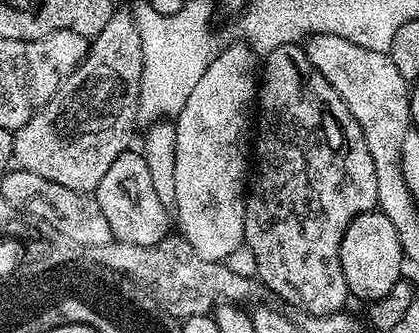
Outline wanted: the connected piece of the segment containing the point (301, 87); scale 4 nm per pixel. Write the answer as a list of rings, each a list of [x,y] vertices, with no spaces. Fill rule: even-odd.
[[[293,42],[281,44],[262,59],[261,73],[257,78],[257,129],[253,134],[253,177],[250,179],[249,193],[245,201],[247,207],[245,208],[243,241],[250,252],[253,252],[256,260],[258,281],[263,286],[267,285],[281,301],[303,310],[304,315],[340,313],[346,307],[343,305],[349,302],[349,295],[345,284],[345,272],[341,272],[339,245],[345,236],[345,228],[358,214],[364,214],[378,207],[377,172],[373,168],[373,156],[369,156],[369,144],[365,144],[365,136],[357,120],[353,120],[349,108],[345,108],[345,100],[337,96],[329,80],[325,80],[325,76],[321,76],[321,72],[317,72],[317,68],[309,64],[309,56],[302,45]]]

